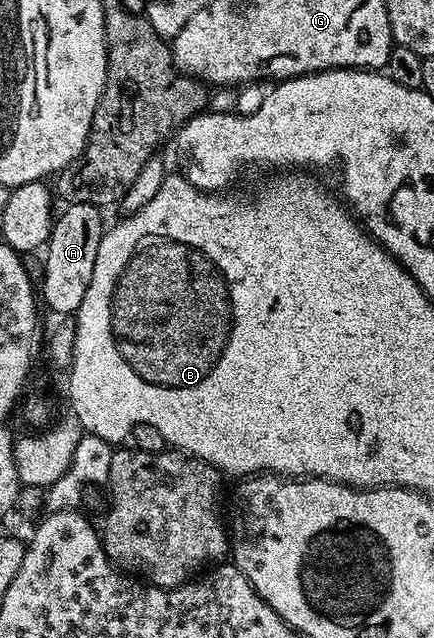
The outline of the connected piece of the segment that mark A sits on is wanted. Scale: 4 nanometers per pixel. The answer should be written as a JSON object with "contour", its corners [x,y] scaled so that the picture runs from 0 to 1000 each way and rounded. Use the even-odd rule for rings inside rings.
{"contour":[[[164,318],[145,326],[124,345],[115,376],[101,389],[106,420],[92,442],[92,469],[134,497],[161,497],[180,489],[194,459],[203,459],[203,440],[212,440],[212,422],[221,422],[221,390],[230,390],[240,354],[237,332],[207,318]]]}

